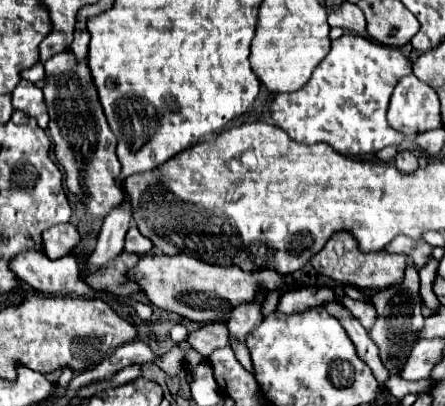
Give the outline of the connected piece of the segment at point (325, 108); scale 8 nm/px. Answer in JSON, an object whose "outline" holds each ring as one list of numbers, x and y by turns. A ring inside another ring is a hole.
{"outline":[[345,33,331,41,329,55,317,65,305,87,295,93,277,93,271,101,271,119,291,139,315,139,337,145,341,155,371,155,403,141,405,135,387,123,387,105,397,81,411,73,401,49,385,47,361,35]]}

